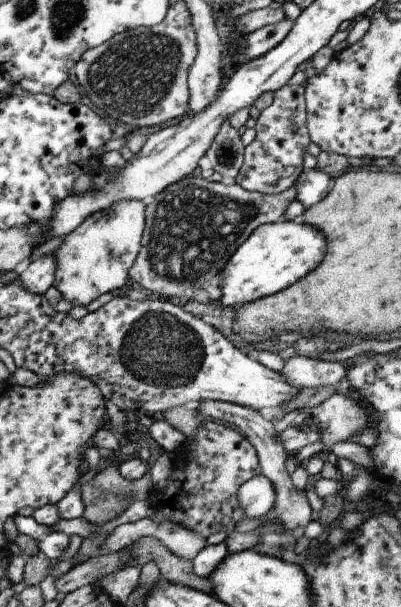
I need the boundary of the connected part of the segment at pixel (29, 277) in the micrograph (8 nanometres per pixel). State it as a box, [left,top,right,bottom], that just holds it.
[18,254,56,295]

